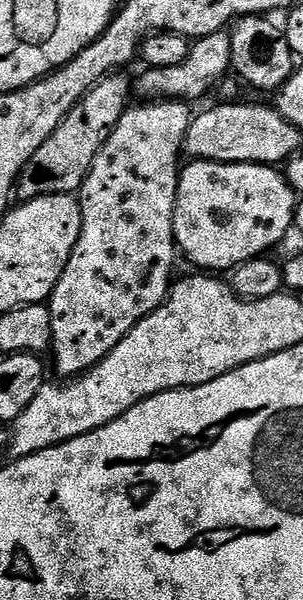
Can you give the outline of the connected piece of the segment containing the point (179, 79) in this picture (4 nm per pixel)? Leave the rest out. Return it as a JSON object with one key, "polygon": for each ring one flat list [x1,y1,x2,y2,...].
{"polygon":[[227,31,215,32,195,41,189,47,188,57,181,64,166,66,165,68,148,68,140,77,135,77,134,92,141,101,159,102,161,100,178,100,193,102,200,100,215,84,224,80,232,68,231,38]]}

